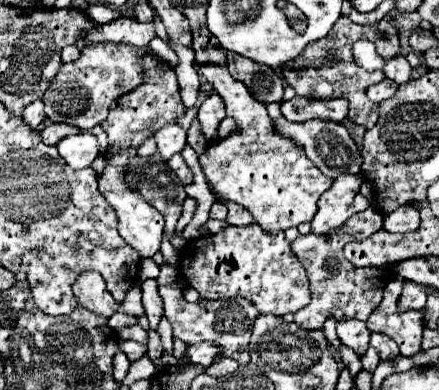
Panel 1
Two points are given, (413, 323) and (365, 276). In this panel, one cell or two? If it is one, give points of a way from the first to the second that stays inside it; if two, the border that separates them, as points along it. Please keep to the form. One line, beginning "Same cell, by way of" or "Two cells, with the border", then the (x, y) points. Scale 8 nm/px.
Two cells, with the border (366, 322), (371, 313), (381, 303), (387, 283), (394, 279), (396, 274)

